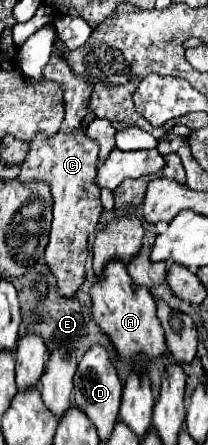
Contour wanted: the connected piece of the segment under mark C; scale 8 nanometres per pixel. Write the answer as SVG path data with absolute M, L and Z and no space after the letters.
M53 49L51 53L51 59L43 69L43 77L53 79L63 87L65 119L53 137L45 137L37 133L29 141L29 151L27 151L25 163L21 165L19 179L21 181L41 179L51 185L55 203L53 203L53 225L51 225L51 237L45 251L45 263L51 269L51 273L57 277L57 291L61 295L71 297L83 283L89 235L95 233L99 215L103 211L99 201L99 187L95 183L99 145L95 139L87 135L87 127L95 119L95 113L89 109L93 87L87 79L71 71L71 67L67 65L67 61L61 57L57 49Z

